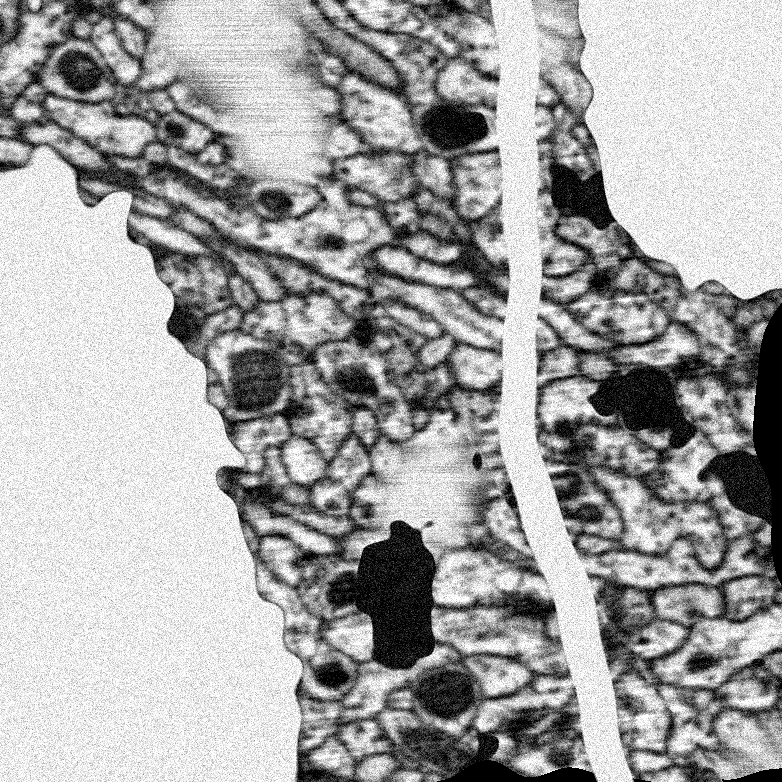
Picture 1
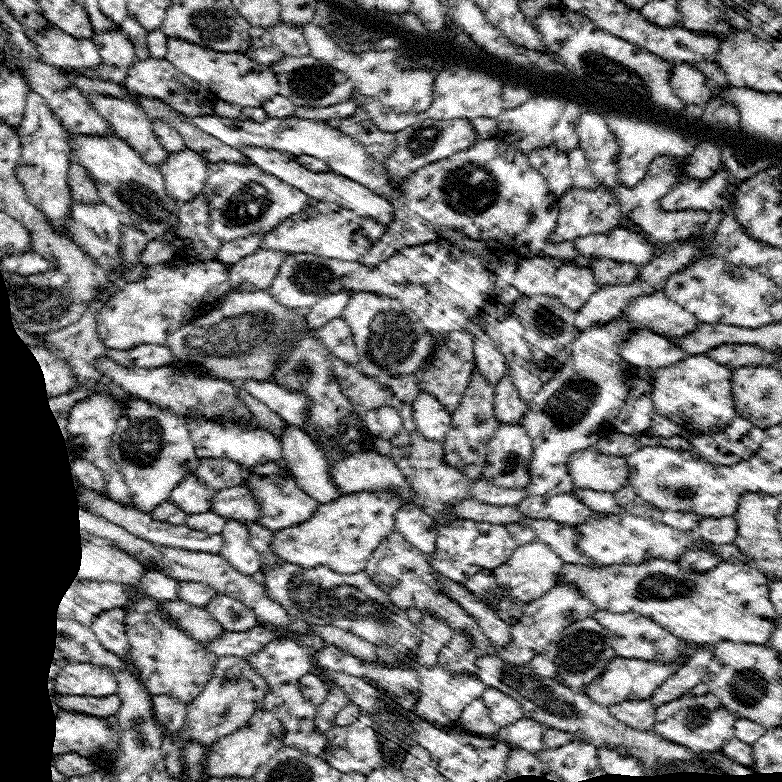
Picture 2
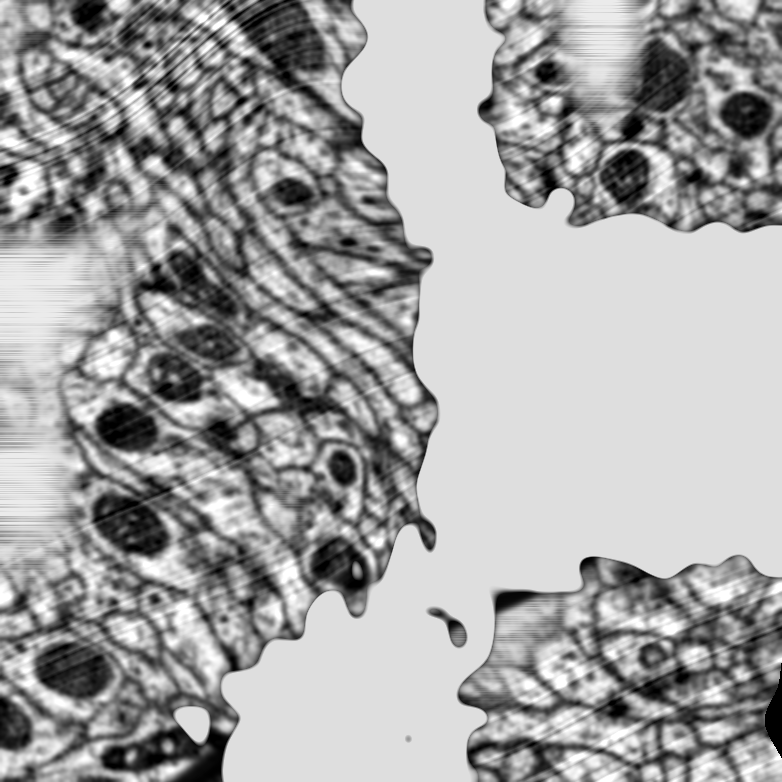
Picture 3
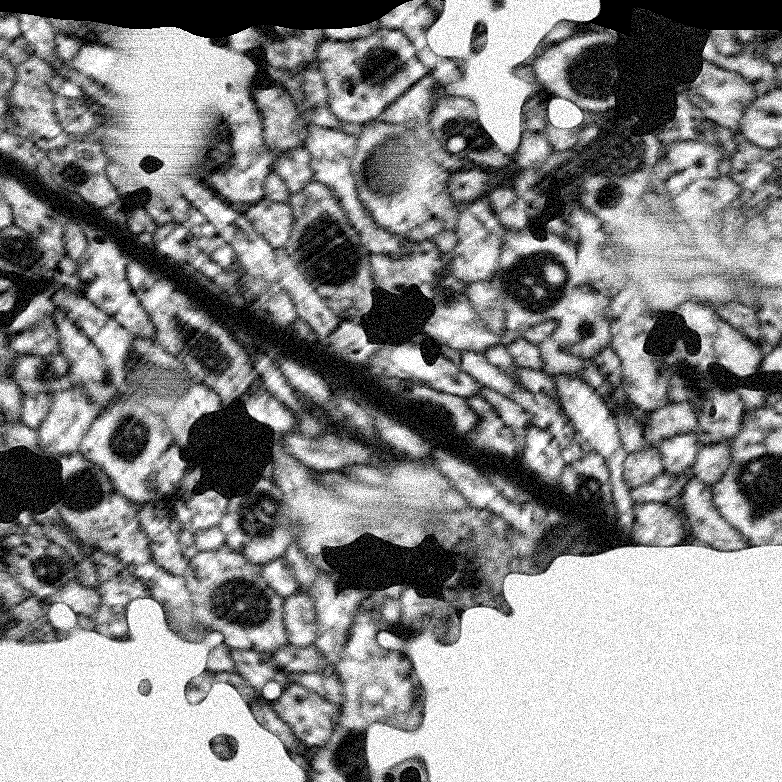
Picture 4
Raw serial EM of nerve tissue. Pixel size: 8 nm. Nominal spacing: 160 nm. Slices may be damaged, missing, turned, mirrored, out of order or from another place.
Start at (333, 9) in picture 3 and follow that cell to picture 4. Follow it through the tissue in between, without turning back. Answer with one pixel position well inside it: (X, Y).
(296, 165)

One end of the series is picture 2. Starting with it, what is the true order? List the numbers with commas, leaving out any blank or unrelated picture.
2, 1, 3, 4

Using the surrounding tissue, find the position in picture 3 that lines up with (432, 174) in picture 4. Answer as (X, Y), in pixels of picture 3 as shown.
(517, 110)

